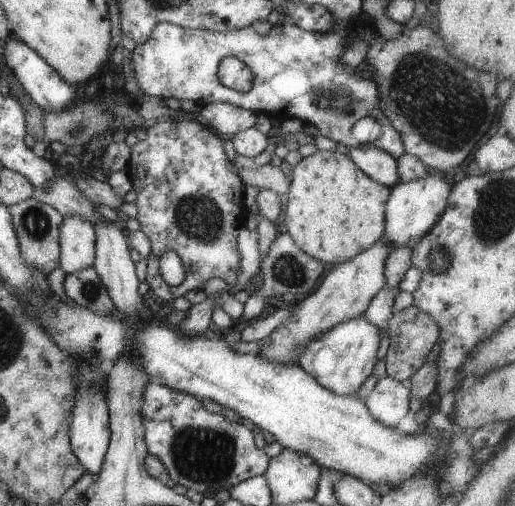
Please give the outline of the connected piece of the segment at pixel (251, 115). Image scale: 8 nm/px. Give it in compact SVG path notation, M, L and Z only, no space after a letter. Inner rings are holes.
M211 103L202 107L202 117L222 135L236 135L255 125L258 115L253 111L226 103Z

